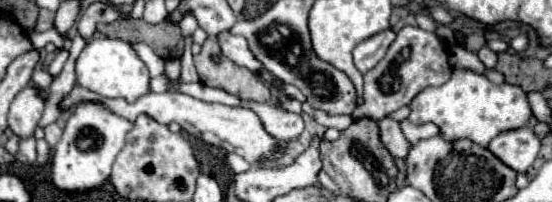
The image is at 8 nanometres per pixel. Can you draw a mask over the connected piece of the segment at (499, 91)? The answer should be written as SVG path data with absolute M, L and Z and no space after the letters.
M454 69L452 77L440 87L426 87L410 101L410 121L414 125L434 123L440 129L440 137L446 141L470 139L480 147L488 147L488 143L512 129L526 127L532 117L532 109L528 97L516 85L496 85L486 75L476 73L472 69Z

